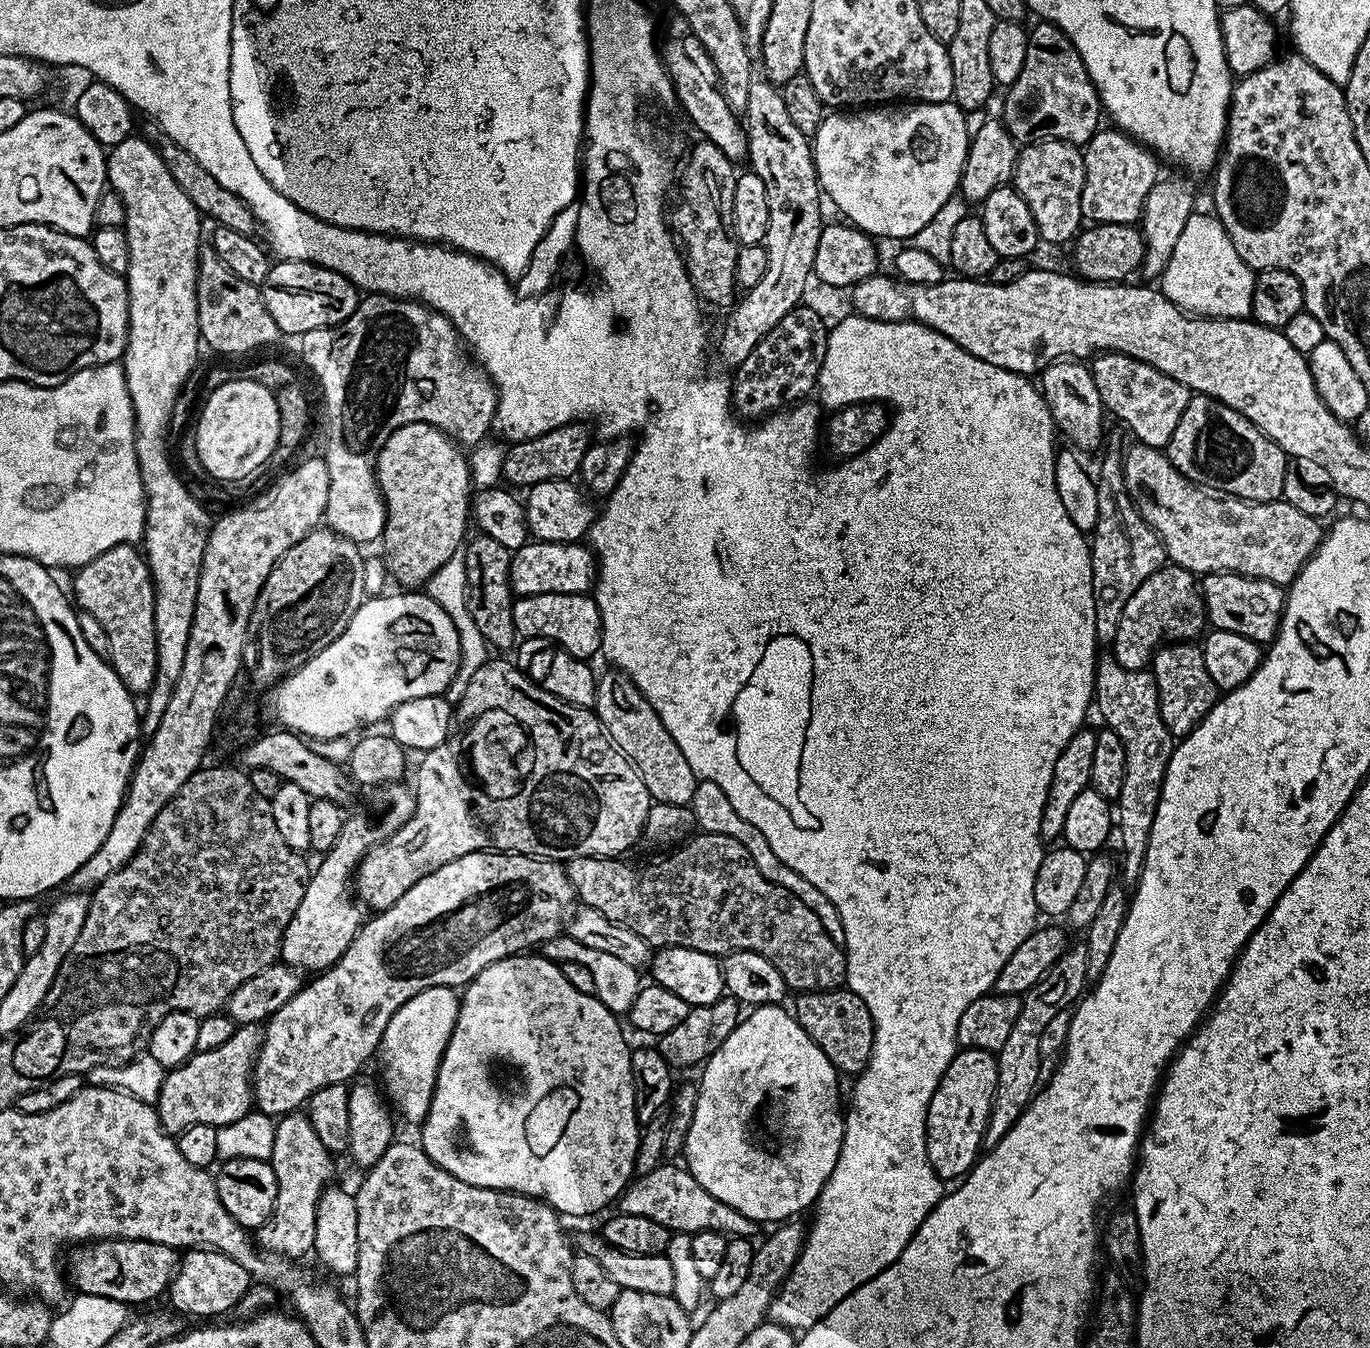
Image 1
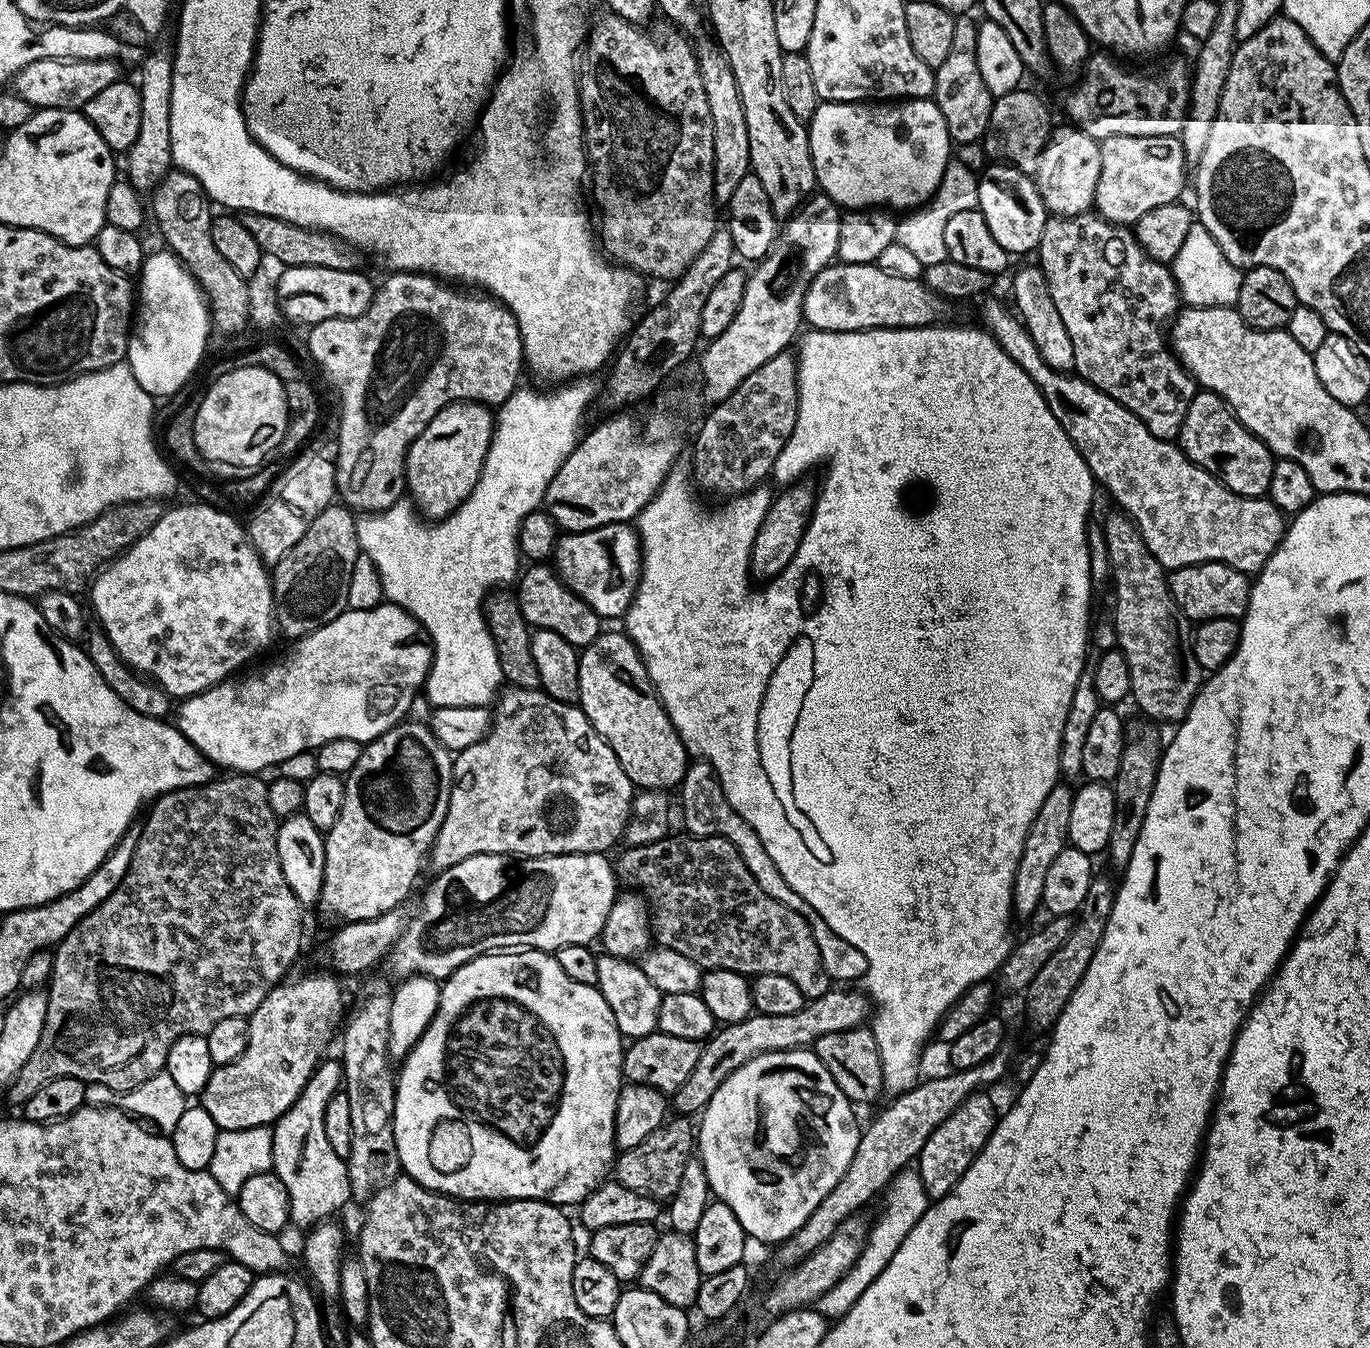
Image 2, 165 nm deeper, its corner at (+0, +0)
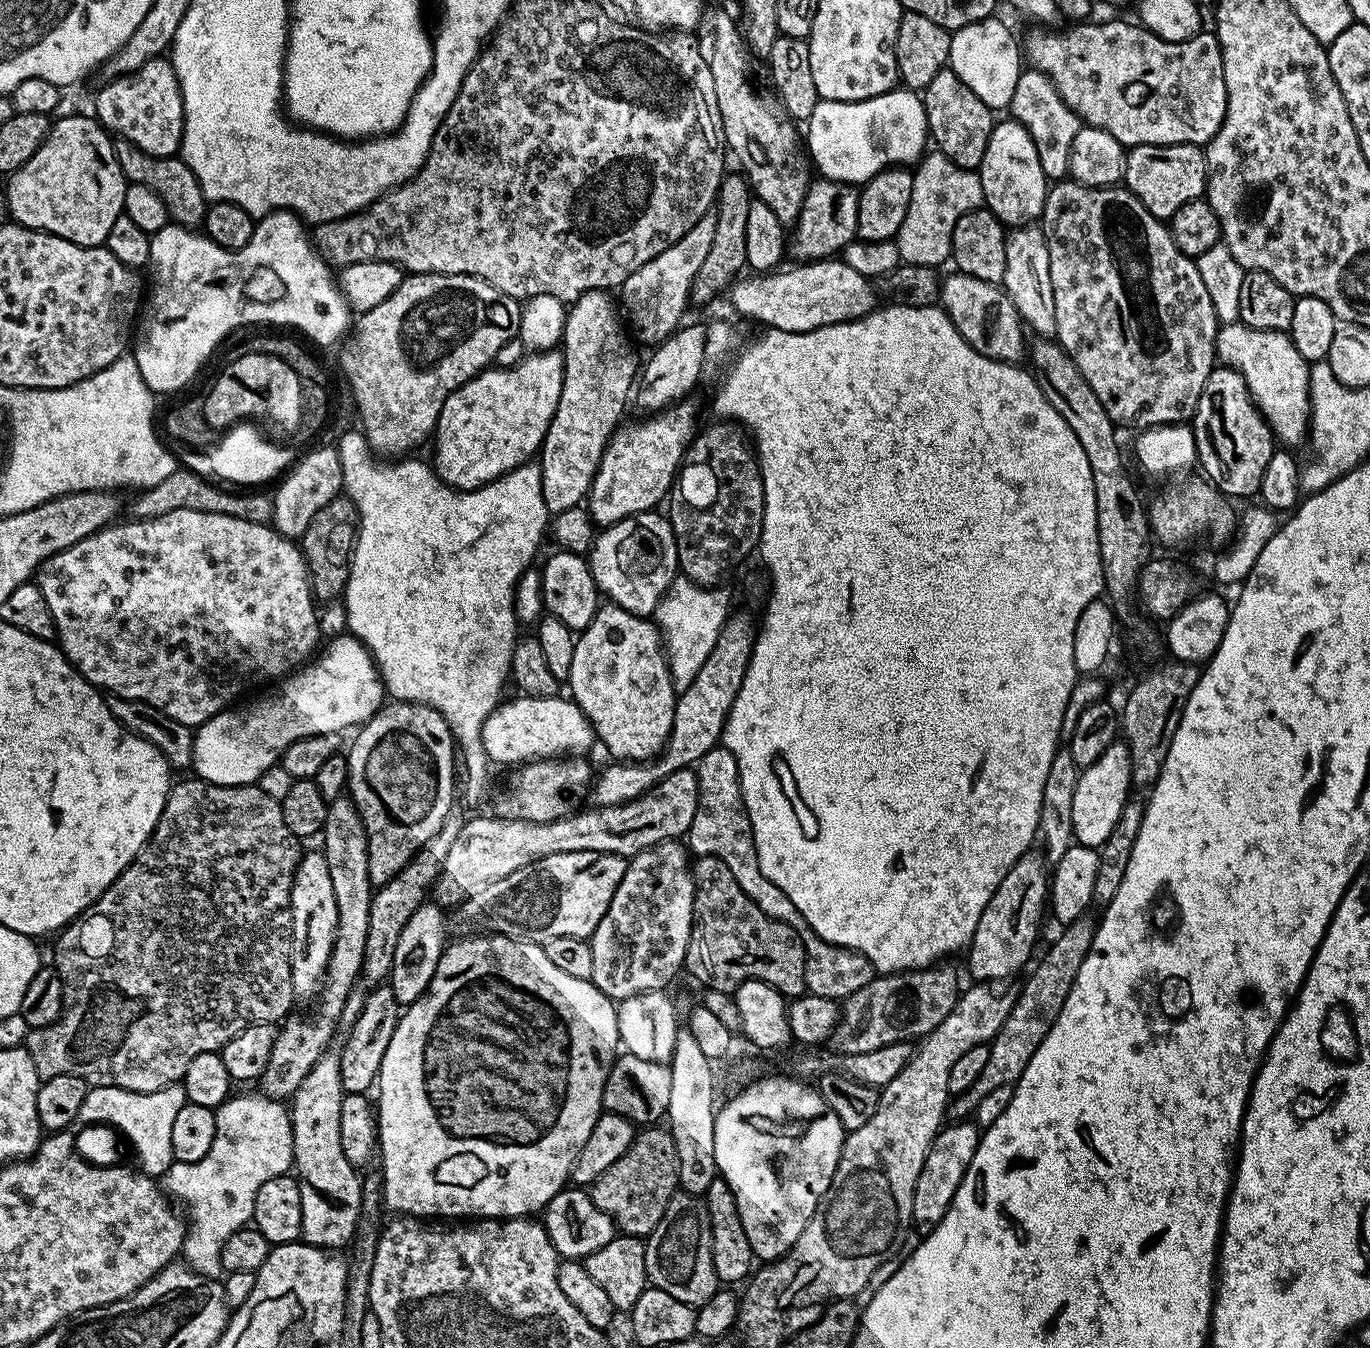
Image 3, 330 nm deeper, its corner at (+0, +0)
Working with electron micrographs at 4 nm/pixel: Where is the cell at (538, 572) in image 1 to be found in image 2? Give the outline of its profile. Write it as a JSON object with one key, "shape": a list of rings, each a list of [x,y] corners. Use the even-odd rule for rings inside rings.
{"shape":[[[631,523],[607,524],[585,532],[564,532],[556,541],[554,567],[560,581],[605,621],[619,621],[636,596],[640,581],[640,534]]]}

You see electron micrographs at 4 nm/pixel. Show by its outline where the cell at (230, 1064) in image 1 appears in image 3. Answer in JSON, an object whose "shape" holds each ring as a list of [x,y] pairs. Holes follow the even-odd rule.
{"shape":[[[347,795],[339,796],[337,800],[328,805],[326,822],[322,833],[322,851],[326,858],[326,866],[330,866],[330,882],[334,886],[334,902],[338,902],[338,930],[336,931],[336,948],[332,951],[332,957],[328,963],[327,973],[322,981],[322,987],[318,992],[320,1005],[309,1014],[308,1020],[292,1014],[287,1017],[276,1029],[276,1041],[270,1054],[270,1062],[266,1070],[261,1074],[258,1081],[259,1091],[272,1100],[287,1101],[296,1093],[298,1086],[302,1086],[302,1078],[310,1074],[314,1062],[327,1050],[328,1045],[333,1043],[335,1032],[338,1032],[342,1008],[346,1006],[346,998],[357,987],[364,966],[364,951],[366,950],[366,934],[370,926],[370,906],[374,885],[368,873],[368,839],[366,830],[362,826],[362,818],[358,810],[353,806]]]}

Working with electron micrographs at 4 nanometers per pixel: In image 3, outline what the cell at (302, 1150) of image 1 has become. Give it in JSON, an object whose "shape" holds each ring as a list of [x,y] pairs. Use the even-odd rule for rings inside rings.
{"shape":[[[391,983],[375,985],[371,991],[364,997],[362,1014],[358,1014],[358,1022],[354,1022],[354,1026],[347,1029],[348,1040],[343,1041],[344,1049],[340,1055],[340,1069],[345,1092],[367,1093],[368,1087],[371,1084],[373,1087],[377,1083],[382,1058],[386,1058],[386,1046],[390,1046],[390,1038],[394,1038],[396,1023],[400,1021],[402,1015],[402,1006],[394,998]]]}

